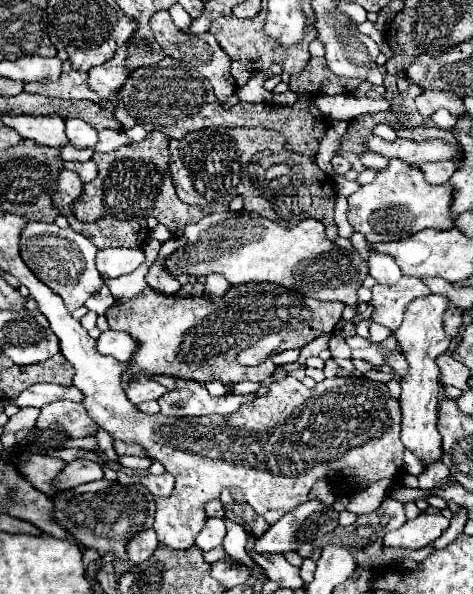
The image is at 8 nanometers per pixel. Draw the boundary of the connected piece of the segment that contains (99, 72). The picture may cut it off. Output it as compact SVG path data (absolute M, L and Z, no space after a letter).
M122 45L108 63L92 67L88 71L88 87L92 91L96 91L100 95L100 99L104 99L112 91L120 89L124 85L126 77L130 75L128 69L124 69L124 55L128 55L128 45Z

